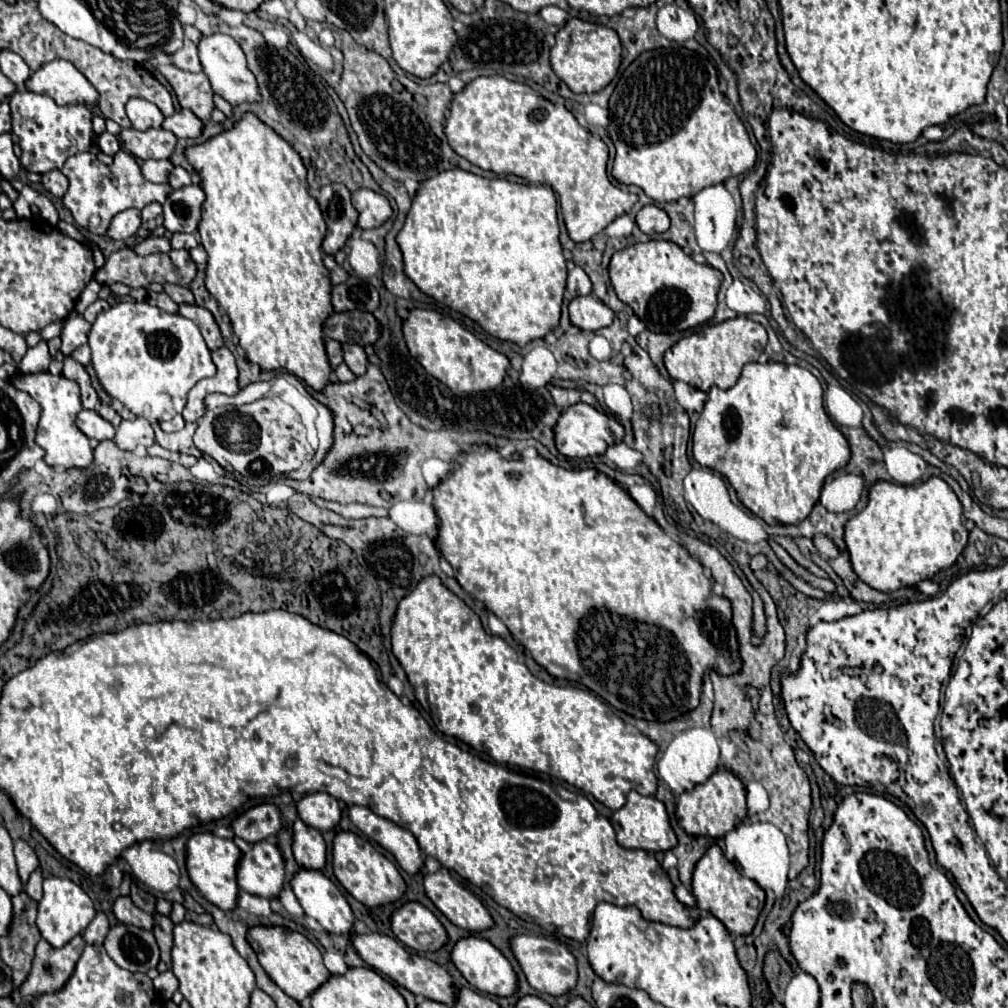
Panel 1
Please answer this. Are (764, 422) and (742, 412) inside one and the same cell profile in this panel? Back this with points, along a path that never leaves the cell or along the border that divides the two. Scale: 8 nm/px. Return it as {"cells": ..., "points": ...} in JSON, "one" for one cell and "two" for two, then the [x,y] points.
{"cells":"one","points":[[745,421]]}

